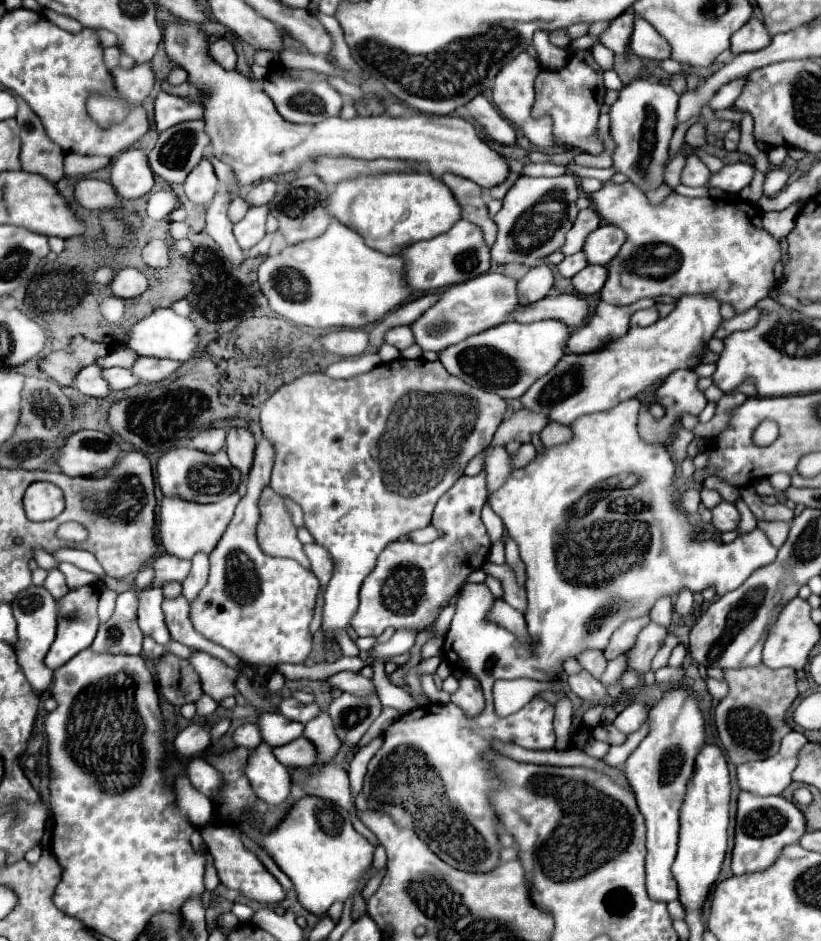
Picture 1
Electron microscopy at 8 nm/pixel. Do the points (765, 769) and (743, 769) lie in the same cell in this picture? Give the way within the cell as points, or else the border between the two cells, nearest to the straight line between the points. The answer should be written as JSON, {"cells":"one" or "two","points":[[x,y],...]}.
{"cells":"one","points":[[752,774]]}

